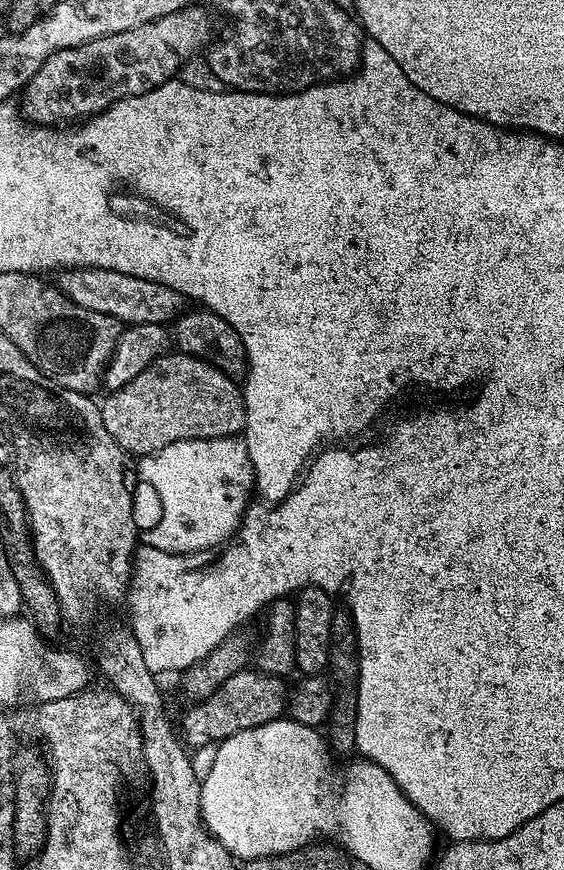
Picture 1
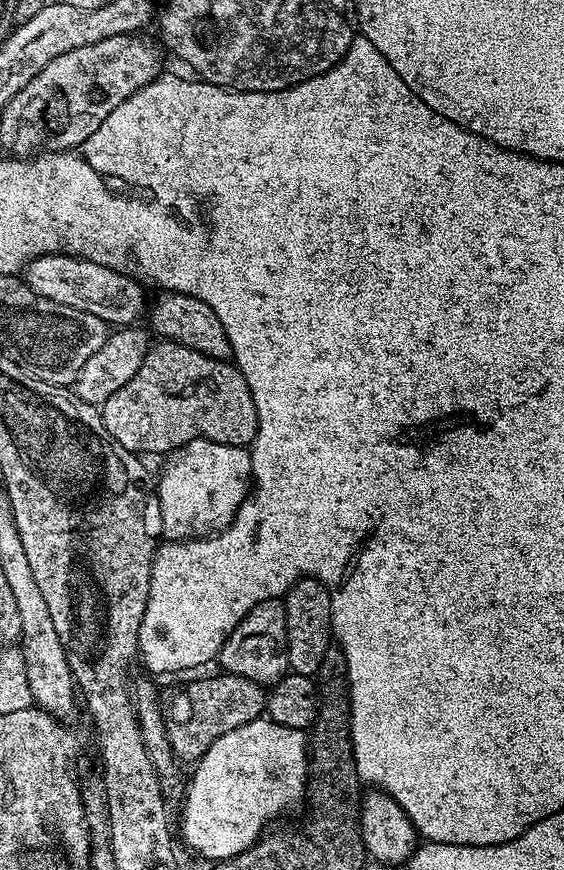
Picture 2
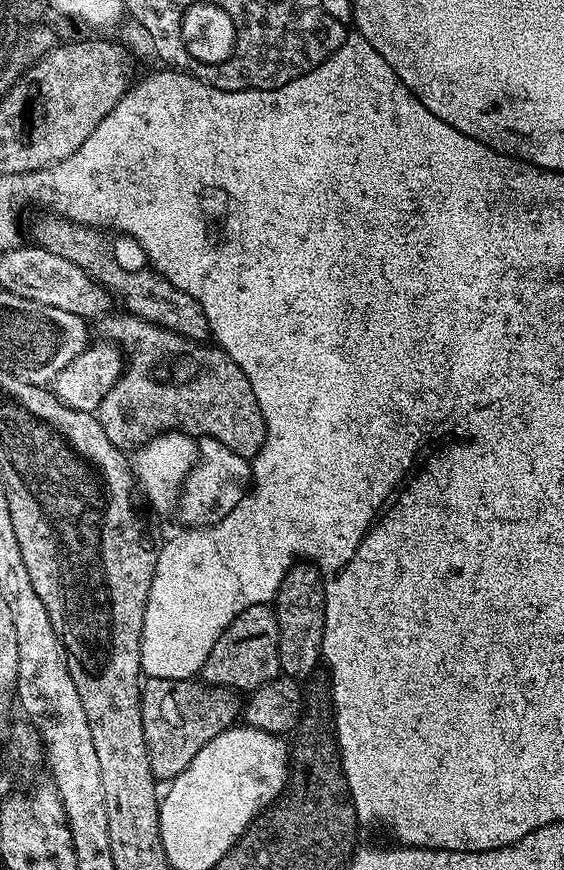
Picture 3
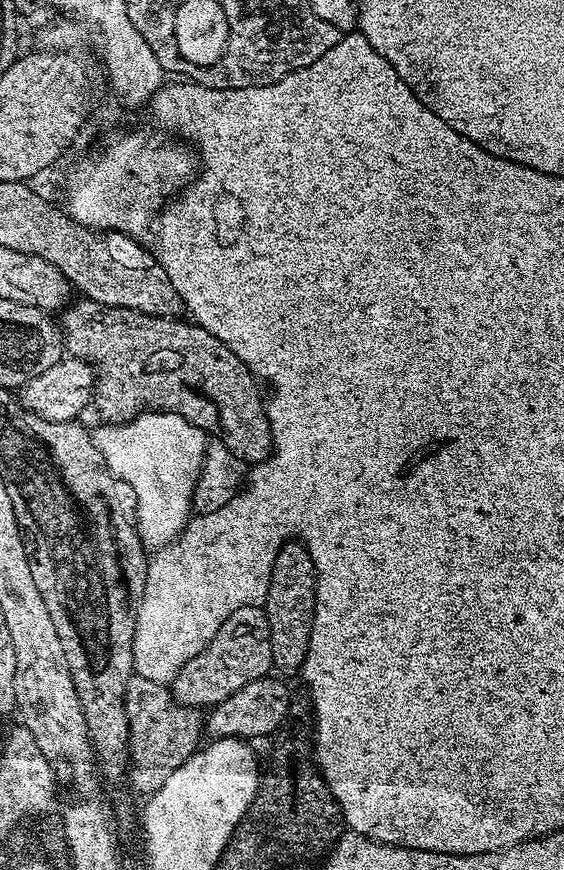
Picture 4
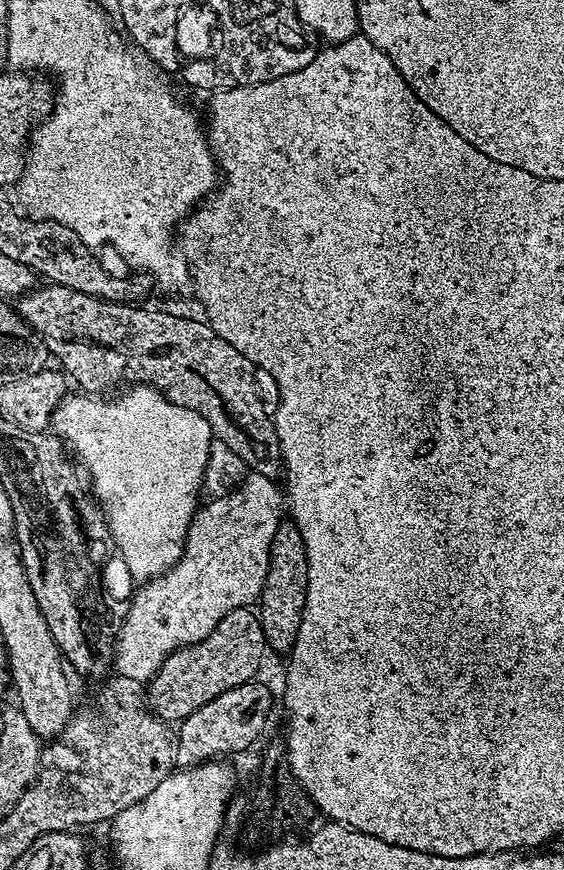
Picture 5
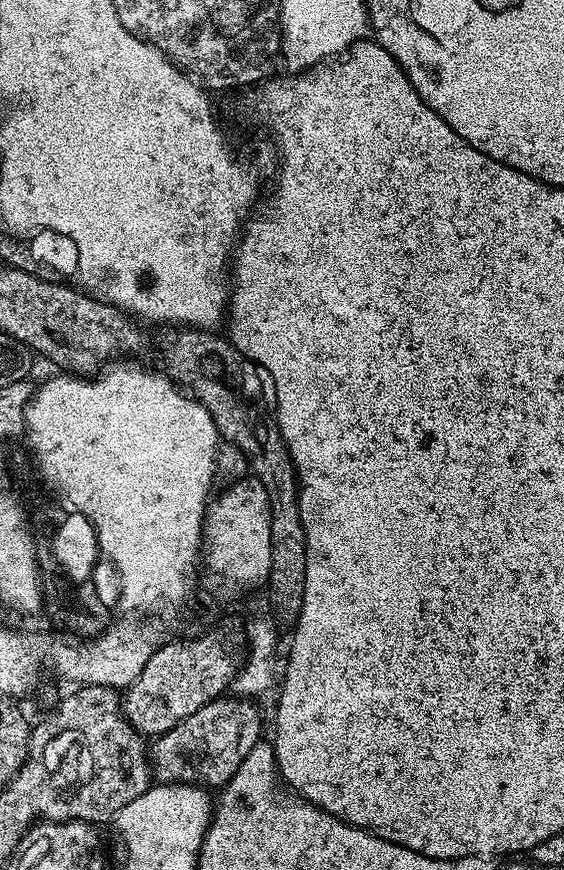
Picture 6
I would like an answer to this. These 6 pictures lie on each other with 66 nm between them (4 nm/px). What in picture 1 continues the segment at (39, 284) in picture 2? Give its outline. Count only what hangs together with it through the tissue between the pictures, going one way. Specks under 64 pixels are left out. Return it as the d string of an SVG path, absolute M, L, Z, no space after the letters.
M73 268L61 271L59 276L59 290L71 298L75 304L107 316L113 316L117 322L127 322L129 325L164 324L168 322L168 319L171 321L185 307L185 305L183 306L186 302L185 297L176 289L153 280L147 280L142 276L131 276L118 270Z

